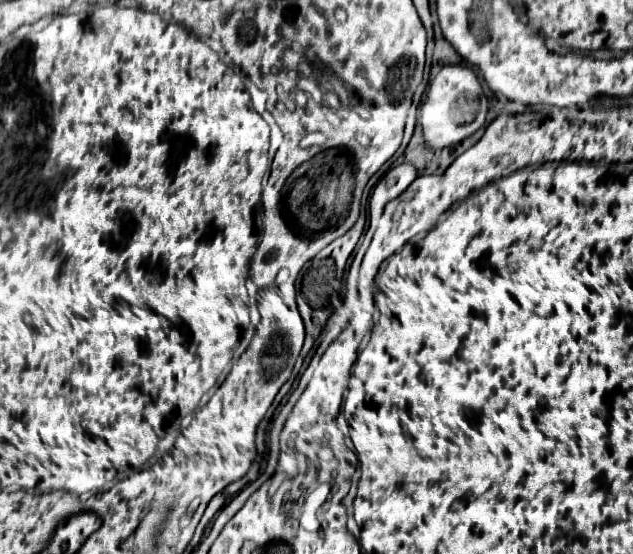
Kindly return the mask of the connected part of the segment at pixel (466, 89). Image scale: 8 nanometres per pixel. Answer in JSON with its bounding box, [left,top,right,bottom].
[418,66,488,150]

